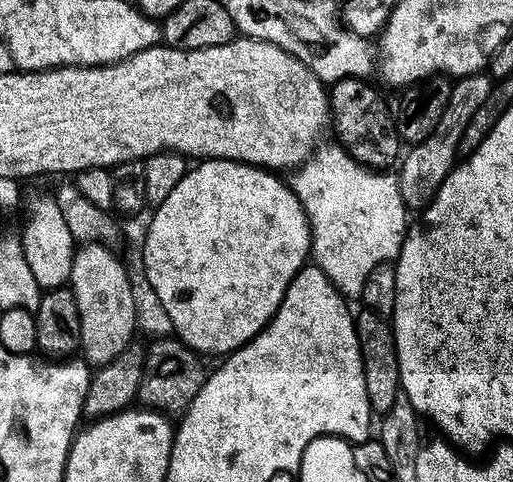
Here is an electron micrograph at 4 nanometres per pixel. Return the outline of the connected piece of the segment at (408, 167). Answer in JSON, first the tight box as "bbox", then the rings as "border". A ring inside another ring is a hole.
{"bbox":[398,72,493,209],"border":[[[480,72],[473,75],[458,77],[450,87],[447,107],[439,120],[435,130],[423,140],[412,145],[404,155],[399,166],[398,179],[400,194],[408,209],[422,209],[431,201],[439,186],[449,176],[449,172],[456,167],[460,151],[463,131],[479,106],[487,100],[493,85],[492,77],[488,73]]]}

